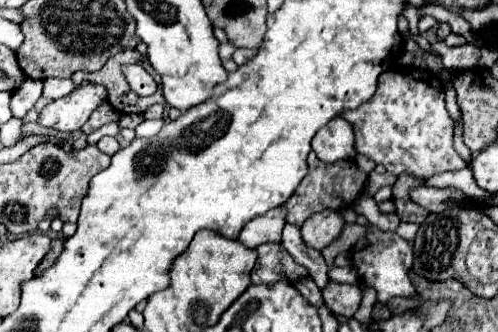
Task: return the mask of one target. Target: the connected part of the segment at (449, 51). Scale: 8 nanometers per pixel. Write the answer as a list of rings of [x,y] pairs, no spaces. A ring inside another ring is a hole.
[[[436,41],[431,48],[438,52],[448,70],[469,70],[477,66],[481,57],[480,48],[469,43],[450,48],[443,42]]]

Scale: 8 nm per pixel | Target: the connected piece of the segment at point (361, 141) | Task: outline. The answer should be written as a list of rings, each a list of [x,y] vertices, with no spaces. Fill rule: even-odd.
[[[403,68],[403,70],[383,72],[379,76],[379,86],[373,98],[355,110],[343,112],[343,118],[351,122],[355,130],[355,150],[371,158],[375,164],[383,164],[387,172],[395,176],[411,174],[415,178],[431,178],[447,170],[465,168],[468,163],[463,158],[459,158],[459,154],[453,148],[453,118],[445,108],[445,90],[441,86],[441,80],[435,80],[435,78],[439,76],[429,70],[421,72],[421,68]]]

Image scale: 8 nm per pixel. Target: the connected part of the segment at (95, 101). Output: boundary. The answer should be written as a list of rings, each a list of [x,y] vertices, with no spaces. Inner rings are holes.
[[[81,84],[67,96],[49,102],[41,114],[39,124],[61,130],[61,132],[75,132],[79,130],[91,112],[107,102],[107,90],[101,84]]]

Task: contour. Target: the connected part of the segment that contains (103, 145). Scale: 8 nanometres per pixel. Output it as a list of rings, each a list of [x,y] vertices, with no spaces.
[[[103,136],[103,138],[97,142],[97,146],[99,146],[105,154],[109,154],[109,156],[113,156],[113,154],[121,148],[119,140],[115,140],[113,136]]]

